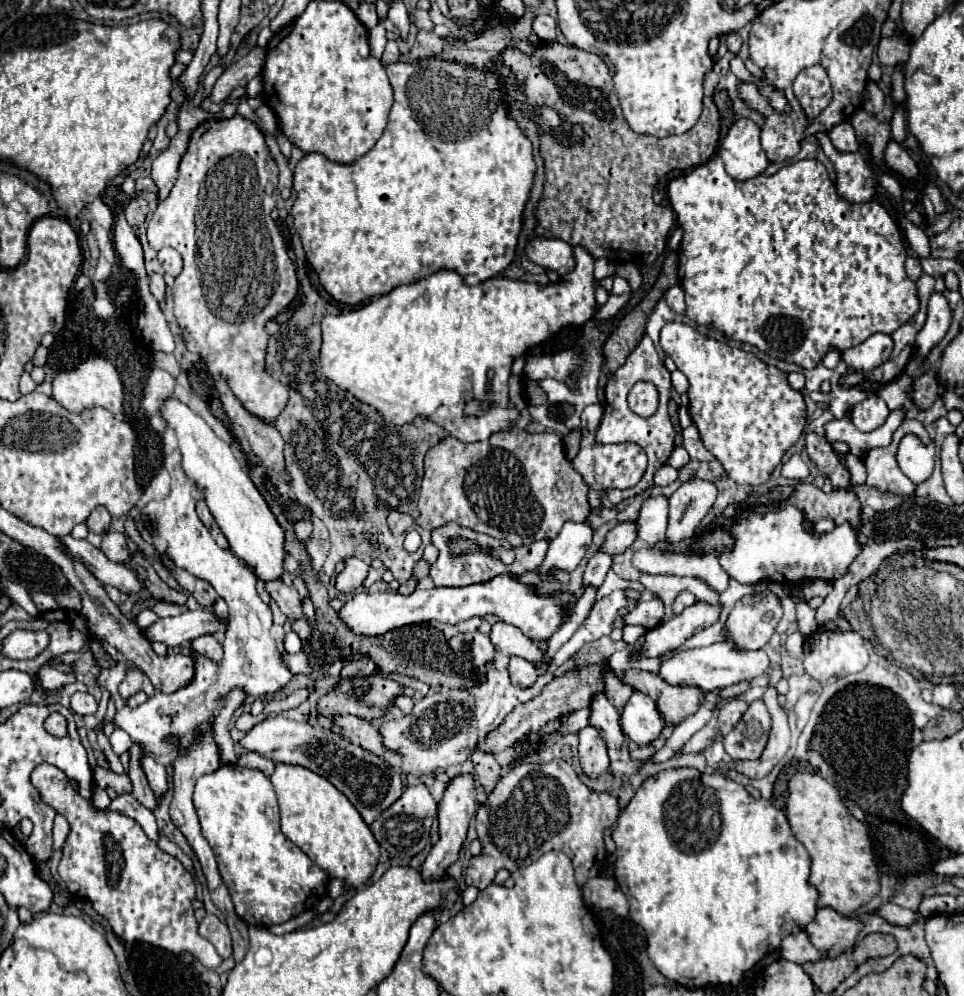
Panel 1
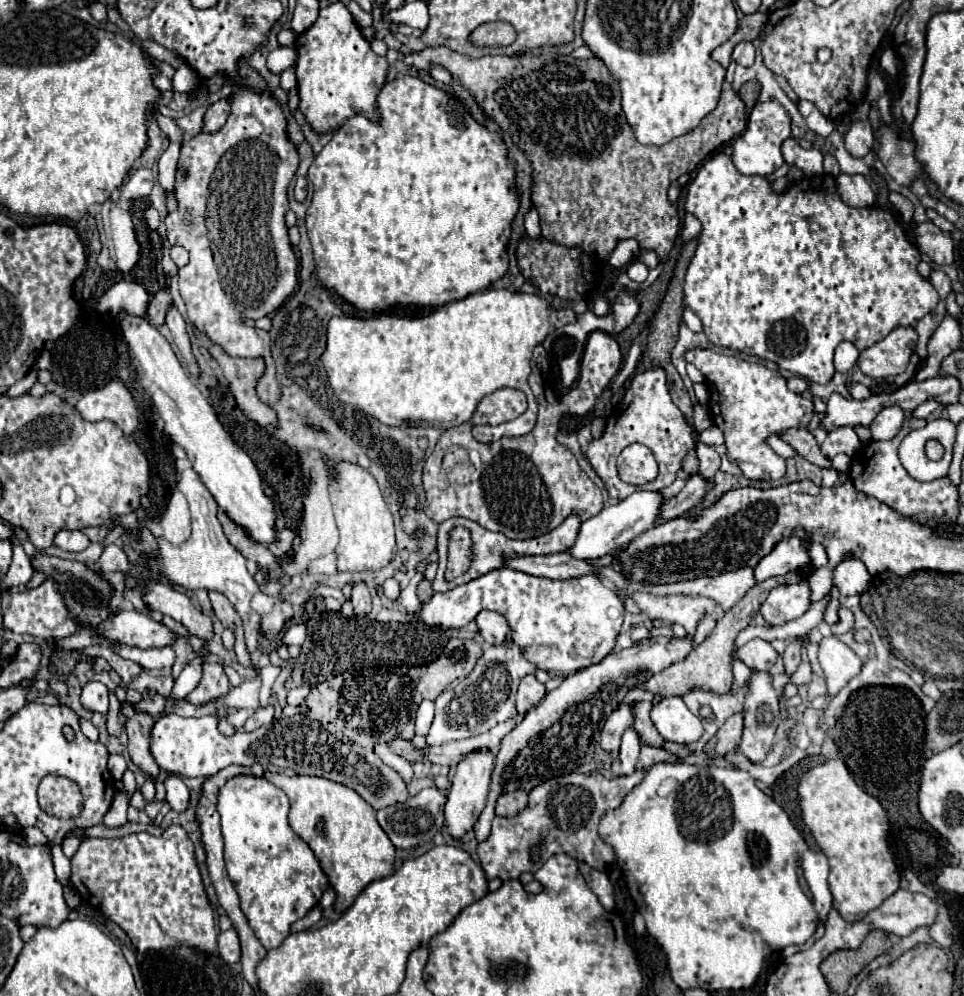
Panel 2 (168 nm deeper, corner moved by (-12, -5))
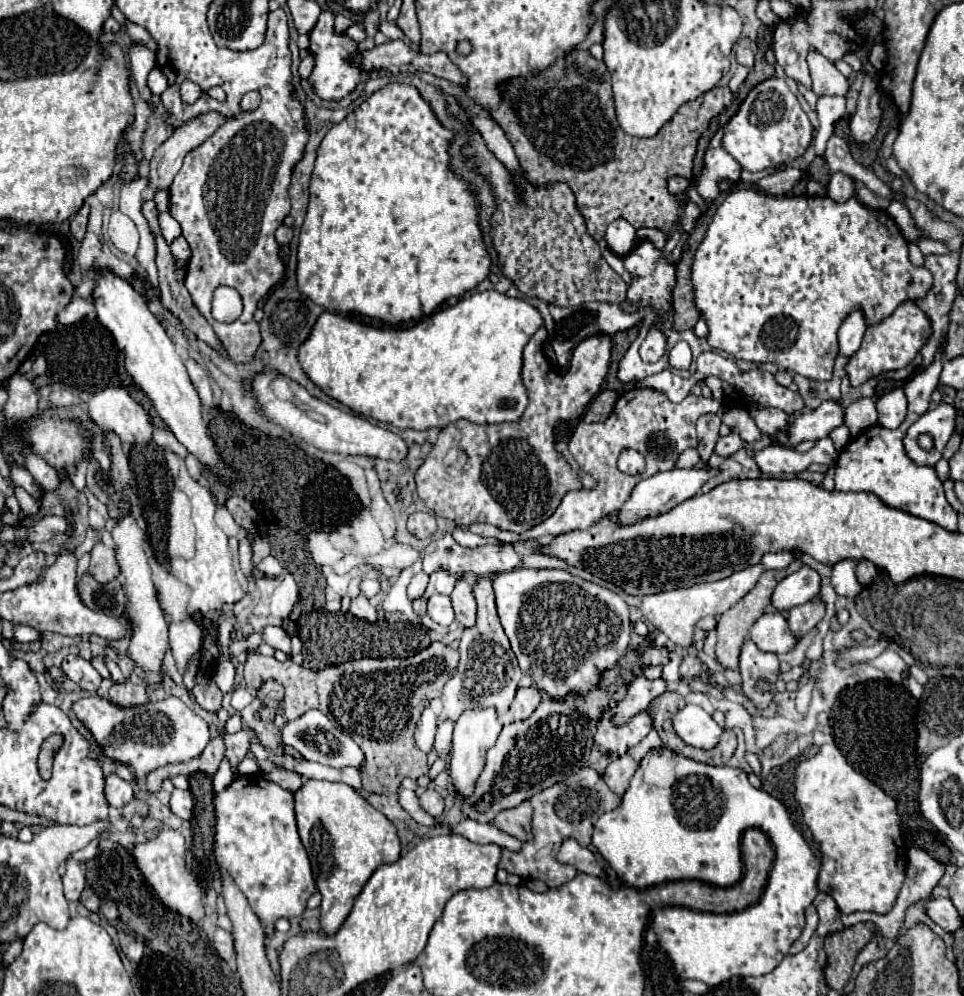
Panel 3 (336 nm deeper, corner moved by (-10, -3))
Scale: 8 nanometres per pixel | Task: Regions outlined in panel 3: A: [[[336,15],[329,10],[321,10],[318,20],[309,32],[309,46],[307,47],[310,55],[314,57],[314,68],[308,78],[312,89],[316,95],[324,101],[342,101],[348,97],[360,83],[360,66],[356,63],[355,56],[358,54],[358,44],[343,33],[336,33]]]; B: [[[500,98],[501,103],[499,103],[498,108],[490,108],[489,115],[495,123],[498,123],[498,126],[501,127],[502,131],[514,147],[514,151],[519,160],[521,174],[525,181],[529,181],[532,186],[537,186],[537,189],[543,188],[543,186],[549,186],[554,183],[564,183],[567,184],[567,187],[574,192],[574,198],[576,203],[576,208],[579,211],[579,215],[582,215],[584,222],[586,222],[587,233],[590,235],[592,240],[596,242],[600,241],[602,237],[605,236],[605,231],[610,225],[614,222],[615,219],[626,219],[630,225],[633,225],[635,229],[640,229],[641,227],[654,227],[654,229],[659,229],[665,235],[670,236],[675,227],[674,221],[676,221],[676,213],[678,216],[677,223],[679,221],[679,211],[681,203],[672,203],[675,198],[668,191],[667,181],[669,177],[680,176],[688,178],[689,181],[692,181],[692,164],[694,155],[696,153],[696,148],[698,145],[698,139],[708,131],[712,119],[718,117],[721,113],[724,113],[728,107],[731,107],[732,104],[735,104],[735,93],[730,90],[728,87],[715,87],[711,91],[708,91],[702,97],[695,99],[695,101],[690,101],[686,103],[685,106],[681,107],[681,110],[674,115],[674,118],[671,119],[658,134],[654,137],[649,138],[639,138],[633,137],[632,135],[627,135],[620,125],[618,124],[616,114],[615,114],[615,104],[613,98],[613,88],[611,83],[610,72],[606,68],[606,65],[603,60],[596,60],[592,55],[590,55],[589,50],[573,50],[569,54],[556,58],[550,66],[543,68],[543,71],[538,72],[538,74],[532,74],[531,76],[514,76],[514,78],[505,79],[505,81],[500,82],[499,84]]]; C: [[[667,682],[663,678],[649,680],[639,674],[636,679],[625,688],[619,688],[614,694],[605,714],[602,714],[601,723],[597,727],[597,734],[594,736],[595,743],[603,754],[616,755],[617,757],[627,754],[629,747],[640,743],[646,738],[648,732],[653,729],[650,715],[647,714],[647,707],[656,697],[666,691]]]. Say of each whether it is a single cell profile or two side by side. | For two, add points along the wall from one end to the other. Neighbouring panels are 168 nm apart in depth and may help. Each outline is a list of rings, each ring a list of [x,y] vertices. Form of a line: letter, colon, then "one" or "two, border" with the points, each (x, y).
A: one
B: one
C: two, border (626, 687), (625, 694), (612, 707), (610, 721), (621, 726), (636, 714), (646, 711)

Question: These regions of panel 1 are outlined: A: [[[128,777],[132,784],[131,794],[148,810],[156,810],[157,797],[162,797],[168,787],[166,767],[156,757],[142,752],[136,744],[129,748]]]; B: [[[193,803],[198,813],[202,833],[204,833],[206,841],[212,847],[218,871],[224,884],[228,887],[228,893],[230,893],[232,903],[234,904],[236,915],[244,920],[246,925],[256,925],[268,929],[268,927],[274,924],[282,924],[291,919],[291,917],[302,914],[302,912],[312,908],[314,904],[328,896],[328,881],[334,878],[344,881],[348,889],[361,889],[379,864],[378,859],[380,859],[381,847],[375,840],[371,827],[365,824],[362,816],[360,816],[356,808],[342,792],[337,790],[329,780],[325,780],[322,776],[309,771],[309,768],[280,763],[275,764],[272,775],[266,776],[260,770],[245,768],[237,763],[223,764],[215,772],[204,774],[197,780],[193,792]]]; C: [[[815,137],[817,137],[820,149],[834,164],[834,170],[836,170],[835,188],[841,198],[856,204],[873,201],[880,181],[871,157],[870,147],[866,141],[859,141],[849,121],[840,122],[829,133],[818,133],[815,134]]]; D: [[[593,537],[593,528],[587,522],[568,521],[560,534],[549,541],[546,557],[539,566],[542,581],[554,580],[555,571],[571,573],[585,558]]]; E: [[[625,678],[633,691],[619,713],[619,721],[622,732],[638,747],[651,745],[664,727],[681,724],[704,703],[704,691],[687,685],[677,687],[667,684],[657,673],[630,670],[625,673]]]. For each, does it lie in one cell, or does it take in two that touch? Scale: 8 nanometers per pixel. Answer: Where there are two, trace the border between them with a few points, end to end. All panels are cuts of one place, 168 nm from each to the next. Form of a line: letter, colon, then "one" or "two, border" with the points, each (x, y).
A: two, border (143, 753), (138, 760), (139, 766), (156, 797)
B: two, border (269, 776), (278, 802), (280, 830), (331, 878)
C: two, border (828, 133), (830, 142), (839, 151), (854, 151), (861, 141)
D: one
E: two, border (633, 689), (645, 693), (651, 699), (666, 726)

